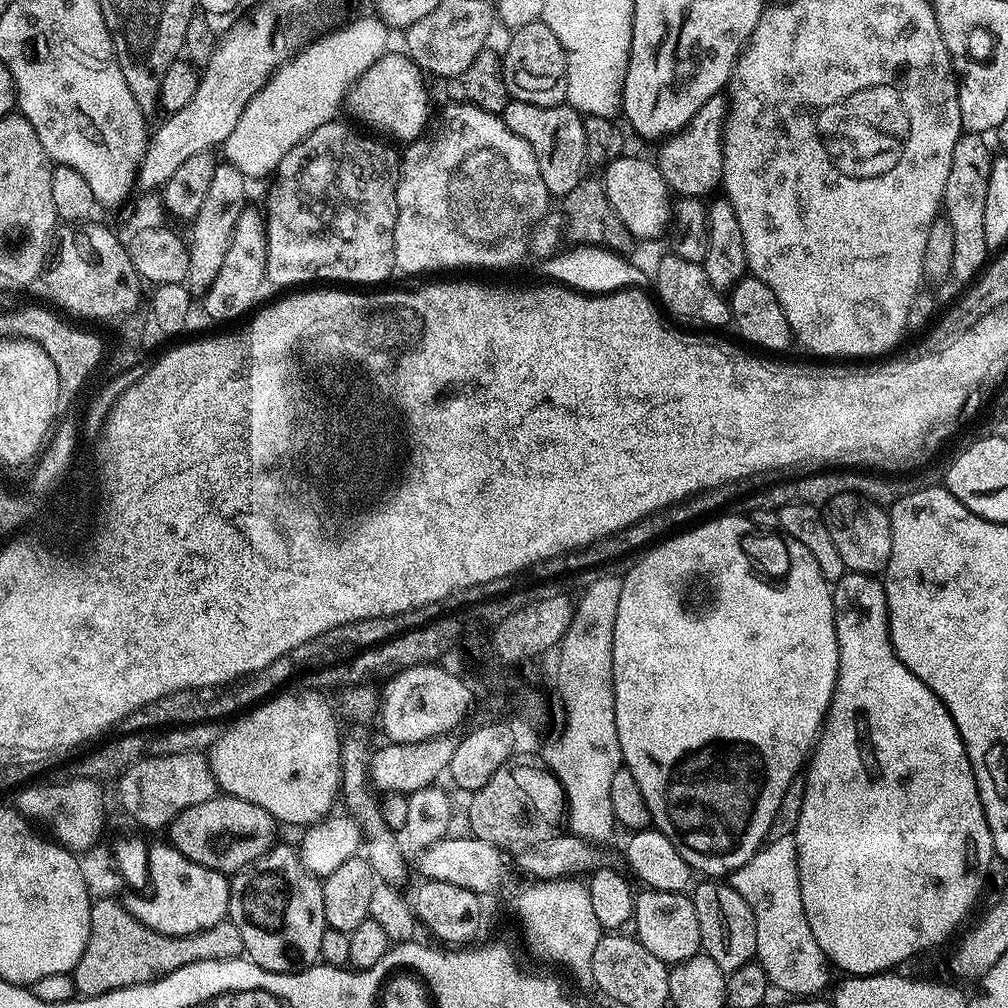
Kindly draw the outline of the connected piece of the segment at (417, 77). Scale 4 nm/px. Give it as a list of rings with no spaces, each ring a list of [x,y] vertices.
[[[395,50],[389,51],[352,83],[346,97],[346,112],[348,108],[349,114],[357,120],[357,125],[365,124],[360,126],[365,129],[373,128],[368,130],[389,141],[417,140],[424,135],[433,115],[432,108],[428,105],[427,82],[429,83],[425,73],[421,72],[419,66],[408,55],[400,53],[399,56]]]

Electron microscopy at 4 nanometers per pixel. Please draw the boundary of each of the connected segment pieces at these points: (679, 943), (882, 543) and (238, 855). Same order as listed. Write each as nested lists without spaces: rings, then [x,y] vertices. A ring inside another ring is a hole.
[[[640,890],[635,893],[632,920],[636,929],[636,939],[654,954],[663,964],[669,966],[689,960],[701,951],[698,914],[692,905],[691,895],[682,892],[663,892],[662,890]]]
[[[844,492],[841,496],[834,497],[826,506],[830,538],[847,571],[876,576],[883,573],[884,567],[890,562],[892,517],[876,504],[879,503],[855,492]]]
[[[227,794],[211,796],[190,810],[182,810],[168,825],[167,839],[190,862],[198,862],[215,872],[235,874],[261,860],[277,843],[278,821],[262,806]]]

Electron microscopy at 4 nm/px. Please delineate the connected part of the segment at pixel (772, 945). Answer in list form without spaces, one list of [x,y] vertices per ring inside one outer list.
[[[787,836],[765,843],[750,862],[730,873],[730,883],[754,914],[755,959],[769,985],[789,992],[792,998],[812,998],[823,993],[820,991],[828,984],[830,965],[822,946],[814,939],[810,922],[806,922],[806,910],[802,910],[795,839]]]

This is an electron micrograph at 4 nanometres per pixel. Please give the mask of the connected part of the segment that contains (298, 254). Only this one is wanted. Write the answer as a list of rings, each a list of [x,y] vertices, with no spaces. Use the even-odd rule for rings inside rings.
[[[340,123],[318,126],[314,134],[298,142],[298,146],[294,146],[294,150],[290,150],[286,158],[282,158],[271,177],[272,189],[268,192],[268,208],[266,207],[264,221],[268,247],[266,280],[269,285],[277,284],[278,287],[284,288],[280,290],[288,290],[293,286],[308,286],[313,282],[380,286],[396,268],[394,226],[398,218],[401,153],[395,152],[392,149],[395,147],[383,139],[373,138],[355,127],[347,128]]]

